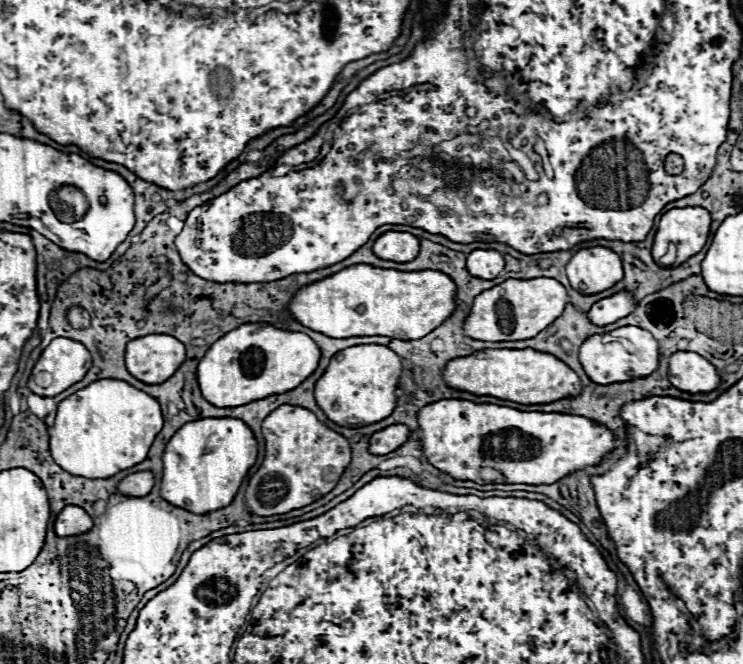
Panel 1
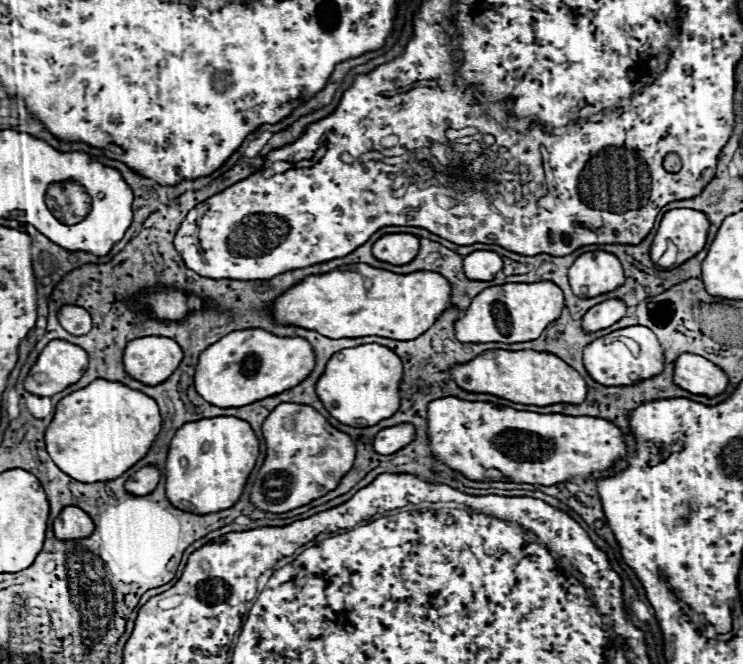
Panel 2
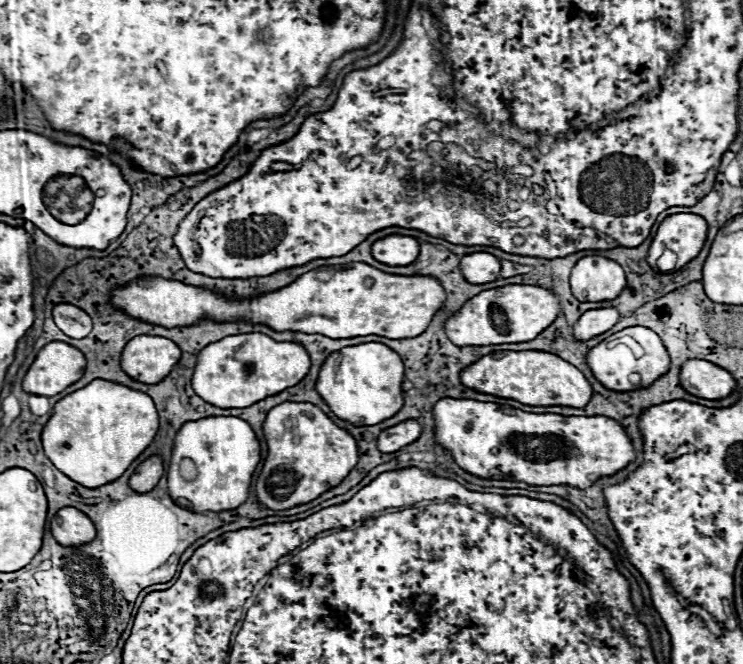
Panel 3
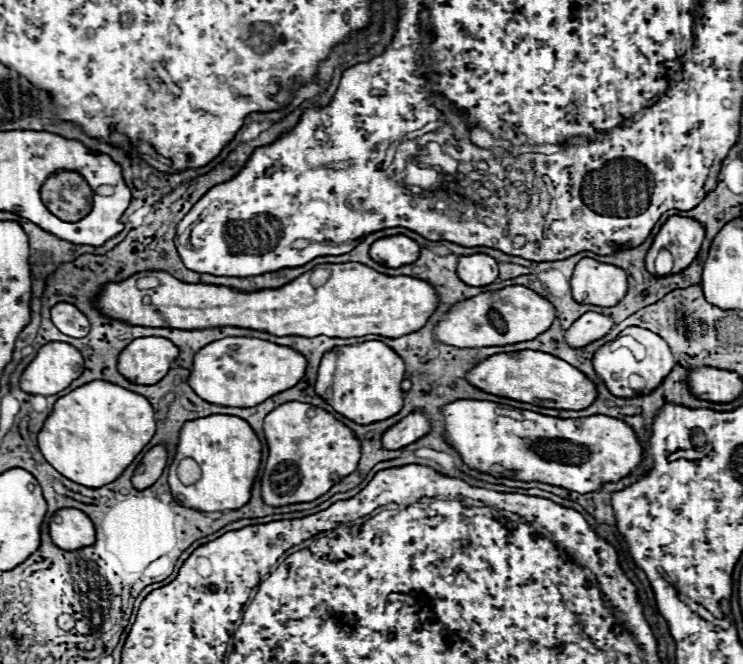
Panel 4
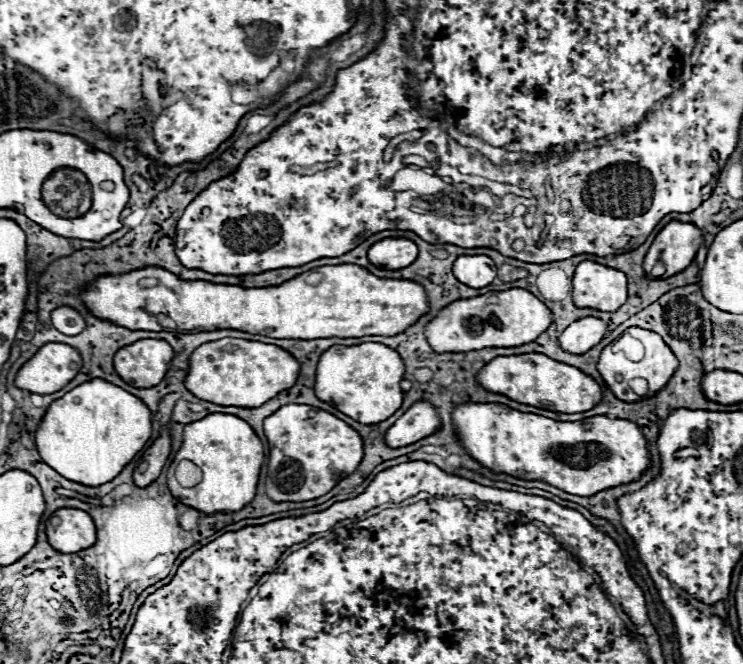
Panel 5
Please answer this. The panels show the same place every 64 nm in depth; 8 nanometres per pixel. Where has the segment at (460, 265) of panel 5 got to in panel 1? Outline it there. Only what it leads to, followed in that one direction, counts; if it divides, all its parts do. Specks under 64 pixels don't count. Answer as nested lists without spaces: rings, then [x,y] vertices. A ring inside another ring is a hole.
[[[474,250],[466,258],[466,270],[482,280],[494,280],[504,270],[504,256],[496,250]]]

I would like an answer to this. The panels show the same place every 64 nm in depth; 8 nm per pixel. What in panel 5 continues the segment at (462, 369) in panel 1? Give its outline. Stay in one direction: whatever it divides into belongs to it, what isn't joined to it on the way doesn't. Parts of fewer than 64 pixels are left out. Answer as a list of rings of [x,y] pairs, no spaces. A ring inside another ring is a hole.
[[[536,352],[520,354],[520,356],[498,356],[490,360],[478,372],[478,382],[490,392],[504,394],[520,404],[530,404],[552,412],[578,414],[578,412],[586,412],[588,408],[594,408],[602,400],[600,384],[592,376],[580,372],[576,366],[556,362]]]

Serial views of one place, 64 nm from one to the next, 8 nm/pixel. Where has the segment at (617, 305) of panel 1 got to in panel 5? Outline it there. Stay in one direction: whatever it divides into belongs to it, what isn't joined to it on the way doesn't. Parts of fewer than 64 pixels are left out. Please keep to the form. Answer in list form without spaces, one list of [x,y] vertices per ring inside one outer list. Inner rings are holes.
[[[582,318],[572,322],[560,336],[558,336],[558,344],[560,348],[564,348],[564,352],[572,352],[572,354],[584,354],[590,348],[594,348],[602,336],[606,334],[606,324],[598,318]]]

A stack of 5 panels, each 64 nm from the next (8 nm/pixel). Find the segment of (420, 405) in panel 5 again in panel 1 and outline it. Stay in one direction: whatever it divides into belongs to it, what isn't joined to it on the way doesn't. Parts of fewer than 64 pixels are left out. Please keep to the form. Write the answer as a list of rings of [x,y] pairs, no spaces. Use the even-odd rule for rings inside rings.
[[[394,424],[394,426],[388,426],[388,428],[372,434],[368,450],[378,456],[390,454],[396,448],[400,448],[408,438],[410,438],[410,430],[404,424]]]

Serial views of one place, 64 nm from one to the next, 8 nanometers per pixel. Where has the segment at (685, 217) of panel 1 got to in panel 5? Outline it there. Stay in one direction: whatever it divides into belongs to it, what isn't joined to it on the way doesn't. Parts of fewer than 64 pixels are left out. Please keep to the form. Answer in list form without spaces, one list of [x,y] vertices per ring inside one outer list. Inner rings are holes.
[[[670,222],[666,224],[658,236],[654,238],[648,254],[644,256],[644,274],[648,280],[656,280],[650,270],[656,264],[656,258],[666,266],[666,272],[660,276],[674,276],[676,272],[682,272],[692,264],[698,248],[702,244],[702,232],[694,224],[682,224],[682,222]]]

